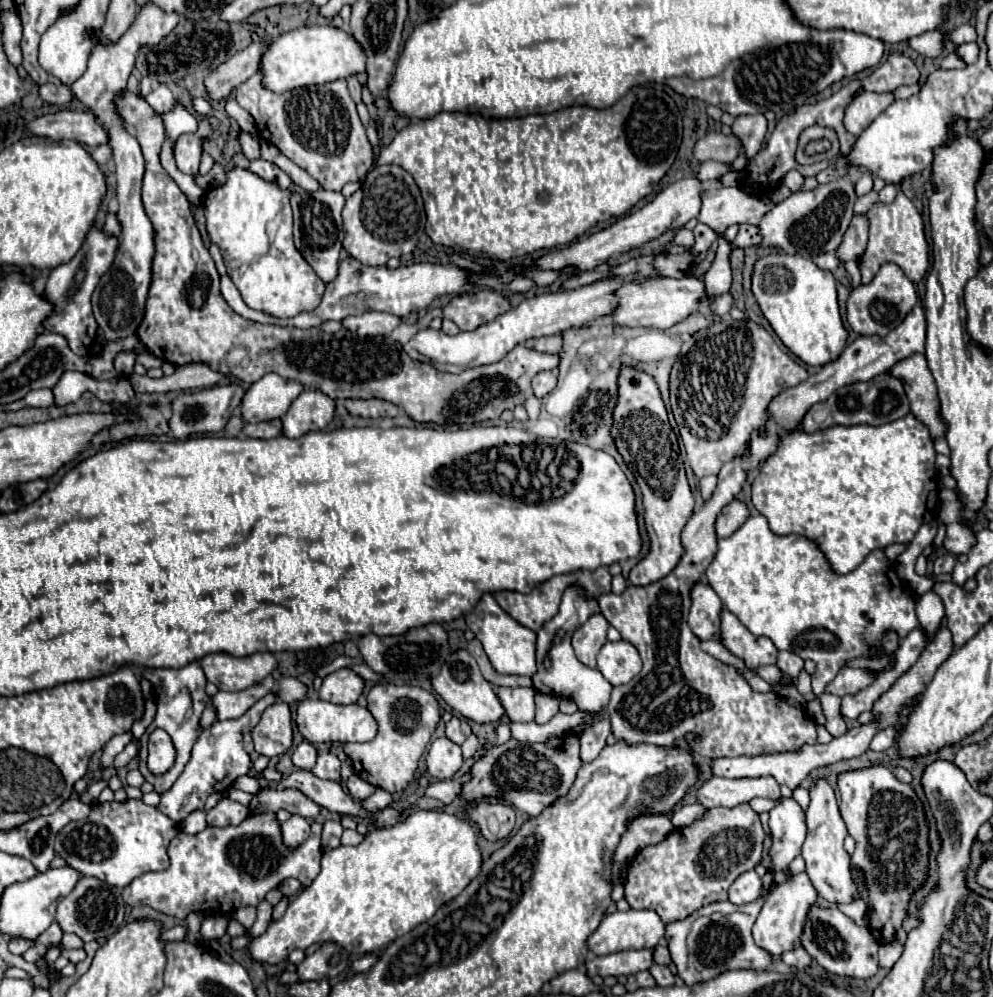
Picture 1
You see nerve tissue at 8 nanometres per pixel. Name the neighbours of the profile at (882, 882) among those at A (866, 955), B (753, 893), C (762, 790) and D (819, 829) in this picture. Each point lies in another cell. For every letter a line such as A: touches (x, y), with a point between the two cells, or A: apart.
A: touches (873, 935)
B: apart
C: apart
D: touches (842, 817)

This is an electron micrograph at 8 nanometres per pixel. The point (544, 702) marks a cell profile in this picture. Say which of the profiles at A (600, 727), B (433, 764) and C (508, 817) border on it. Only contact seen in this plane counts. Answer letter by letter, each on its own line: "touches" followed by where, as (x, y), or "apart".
A: apart
B: apart
C: apart

